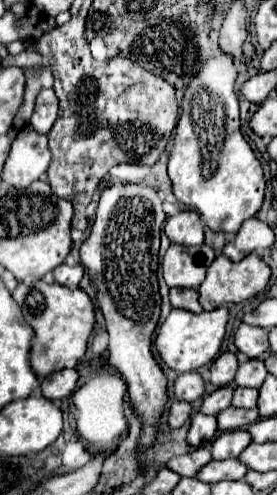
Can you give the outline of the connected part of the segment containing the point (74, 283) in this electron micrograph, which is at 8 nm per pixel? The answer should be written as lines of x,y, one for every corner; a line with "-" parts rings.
61,264
53,270
53,278
57,284
61,286
67,286
67,288
77,288
81,278
83,278
83,266
81,264
75,264
75,266
67,266
67,264

